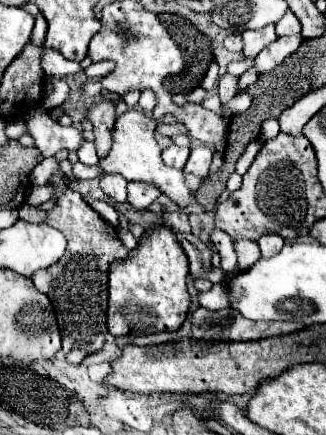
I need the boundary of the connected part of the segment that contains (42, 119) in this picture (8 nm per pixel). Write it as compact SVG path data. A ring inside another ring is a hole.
M41 106L25 114L25 124L35 140L35 146L45 158L55 156L59 150L77 152L85 142L81 130L77 130L75 126L61 126Z

